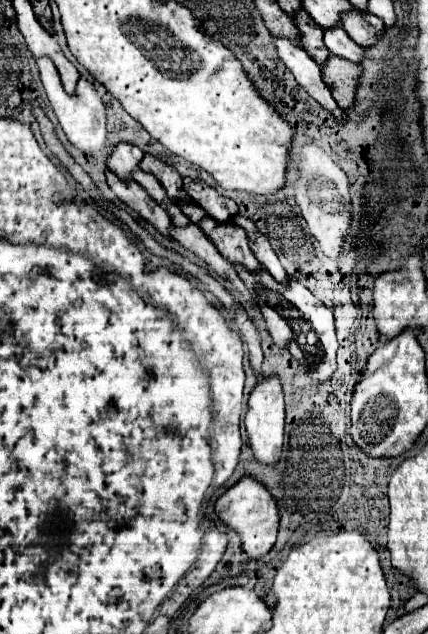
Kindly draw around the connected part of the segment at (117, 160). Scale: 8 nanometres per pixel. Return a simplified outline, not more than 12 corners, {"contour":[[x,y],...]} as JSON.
{"contour":[[118,143],[108,155],[108,169],[120,179],[132,179],[132,171],[144,153]]}

